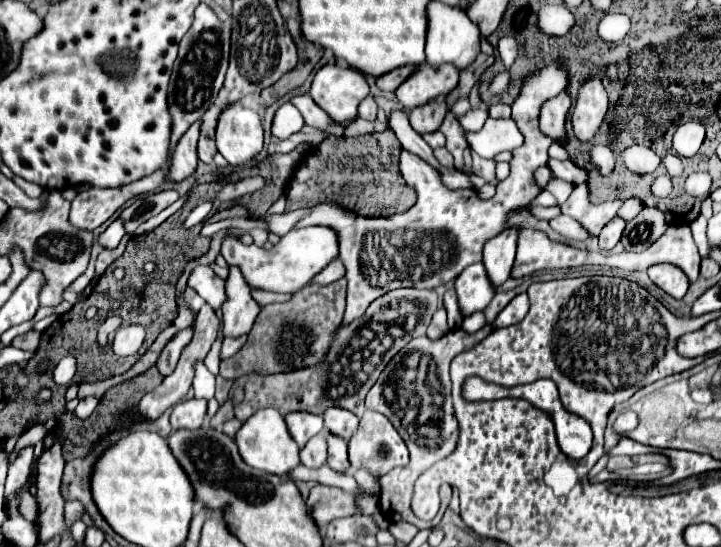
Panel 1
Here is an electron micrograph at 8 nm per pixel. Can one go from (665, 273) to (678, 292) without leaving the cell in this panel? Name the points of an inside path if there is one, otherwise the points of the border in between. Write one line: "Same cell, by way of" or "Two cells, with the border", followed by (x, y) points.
Same cell, by way of (669, 283)

